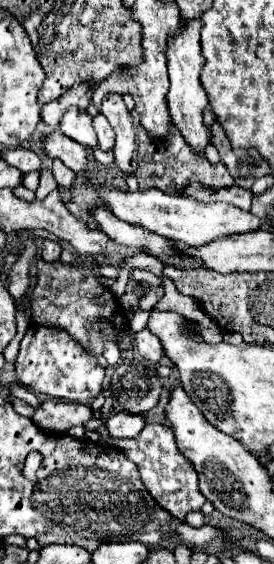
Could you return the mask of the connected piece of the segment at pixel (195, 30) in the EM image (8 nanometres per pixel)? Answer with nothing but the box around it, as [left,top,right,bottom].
[167,20,209,154]

